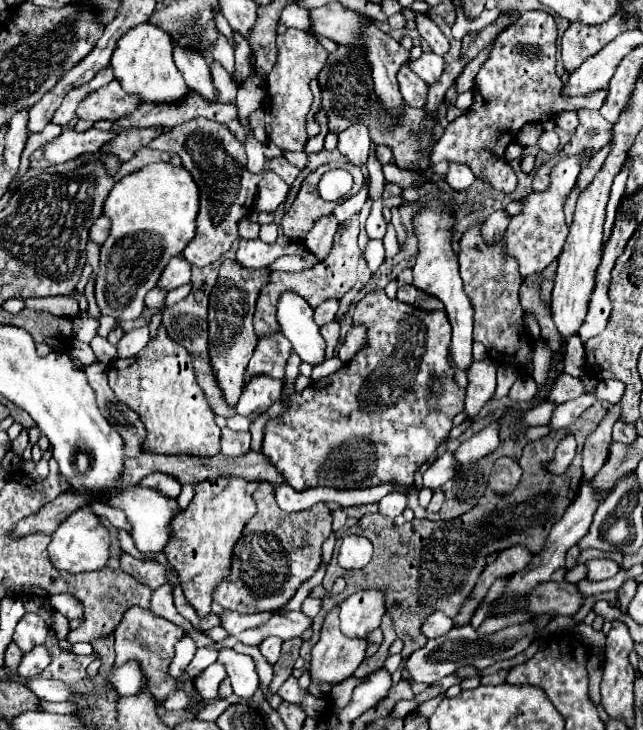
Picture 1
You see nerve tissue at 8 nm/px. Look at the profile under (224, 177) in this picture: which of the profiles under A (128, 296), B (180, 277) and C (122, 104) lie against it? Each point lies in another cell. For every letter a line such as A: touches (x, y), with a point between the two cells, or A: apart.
A: touches (198, 204)
B: touches (185, 259)
C: apart

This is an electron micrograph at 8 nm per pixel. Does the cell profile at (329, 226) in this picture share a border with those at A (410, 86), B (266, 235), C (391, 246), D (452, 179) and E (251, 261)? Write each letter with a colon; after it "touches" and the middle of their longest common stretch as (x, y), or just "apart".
A: apart
B: apart
C: apart
D: apart
E: touches (307, 248)

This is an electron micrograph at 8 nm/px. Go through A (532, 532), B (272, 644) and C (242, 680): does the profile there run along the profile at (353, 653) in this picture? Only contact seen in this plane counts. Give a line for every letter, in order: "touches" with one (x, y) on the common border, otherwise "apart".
A: touches (322, 625)
B: apart
C: apart

